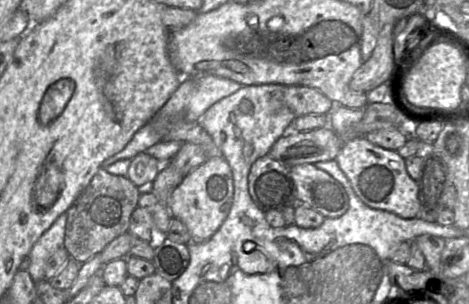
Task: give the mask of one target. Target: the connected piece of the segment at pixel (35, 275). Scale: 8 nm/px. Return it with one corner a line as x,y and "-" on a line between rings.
67,212
61,214
33,245
28,255
30,265
27,271
35,283
45,279
45,265
49,257
64,247
66,223

